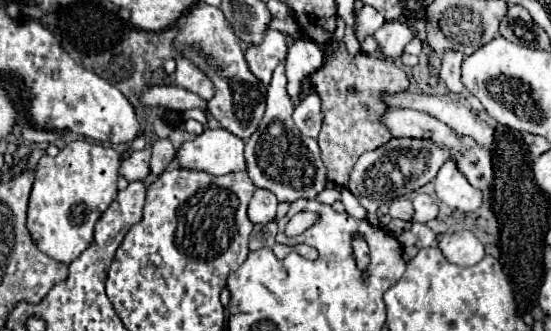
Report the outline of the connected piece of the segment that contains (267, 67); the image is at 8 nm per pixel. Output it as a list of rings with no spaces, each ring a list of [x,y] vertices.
[[[270,29],[260,45],[248,47],[246,61],[250,65],[250,71],[264,85],[268,85],[270,79],[272,79],[272,73],[274,73],[276,65],[280,61],[284,61],[286,55],[288,55],[288,41],[286,41],[286,37],[280,31]]]

